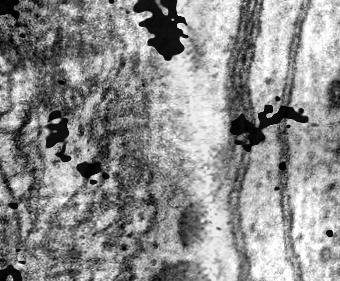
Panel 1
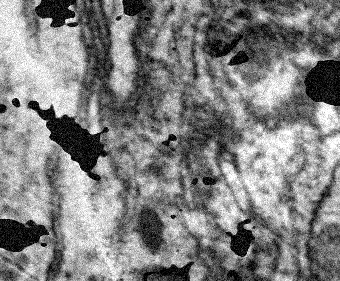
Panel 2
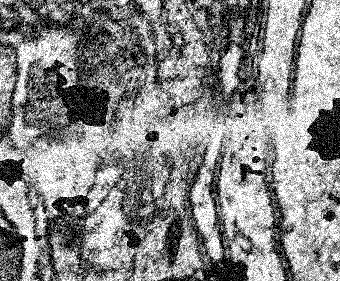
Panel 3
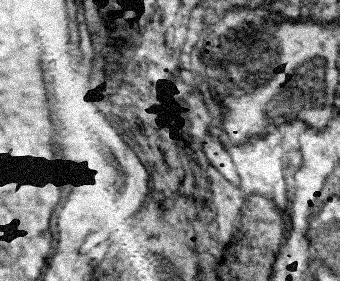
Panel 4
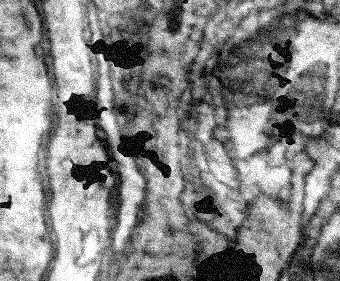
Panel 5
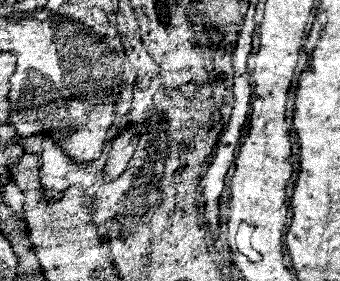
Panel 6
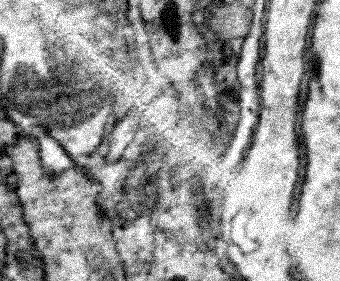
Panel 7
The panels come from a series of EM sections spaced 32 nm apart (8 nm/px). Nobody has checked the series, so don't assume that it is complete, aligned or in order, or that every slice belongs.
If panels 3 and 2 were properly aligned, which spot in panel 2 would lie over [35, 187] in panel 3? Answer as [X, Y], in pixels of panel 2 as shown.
[285, 183]

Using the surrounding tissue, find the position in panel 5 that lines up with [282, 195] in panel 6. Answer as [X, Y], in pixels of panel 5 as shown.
[54, 194]

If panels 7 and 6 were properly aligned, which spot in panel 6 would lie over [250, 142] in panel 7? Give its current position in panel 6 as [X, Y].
[245, 130]

